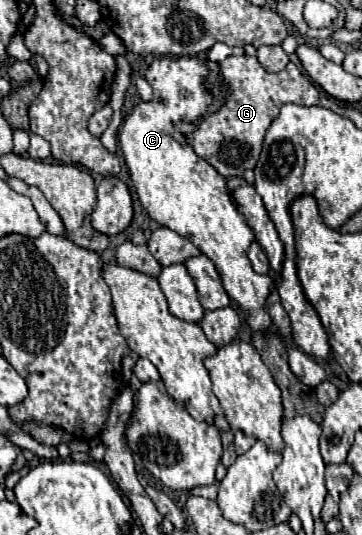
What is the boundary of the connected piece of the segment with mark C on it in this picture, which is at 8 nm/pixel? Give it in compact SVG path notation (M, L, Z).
M203 56L155 58L145 72L145 80L153 88L153 102L137 104L119 128L117 138L137 196L149 216L161 226L189 238L215 264L225 292L245 312L251 330L265 332L271 325L265 304L275 284L271 276L257 274L251 268L247 248L253 242L253 230L239 214L225 178L209 162L195 156L183 134L173 128L175 122L197 122L207 114L213 102L203 82L207 74L209 68Z

